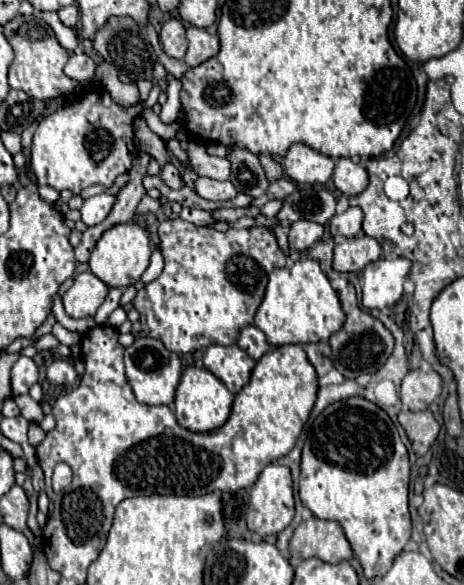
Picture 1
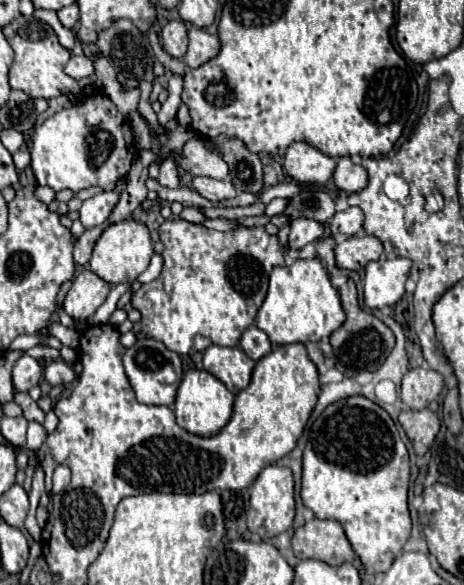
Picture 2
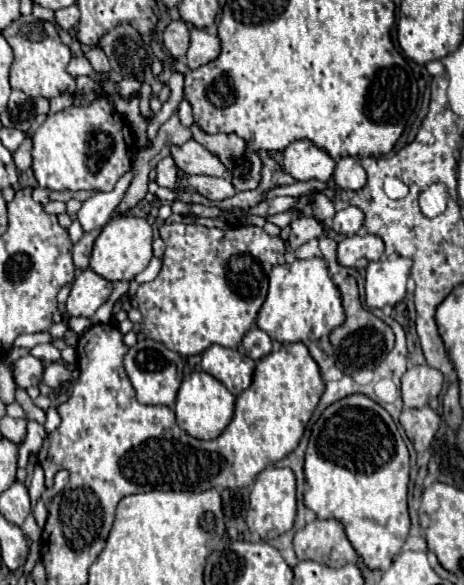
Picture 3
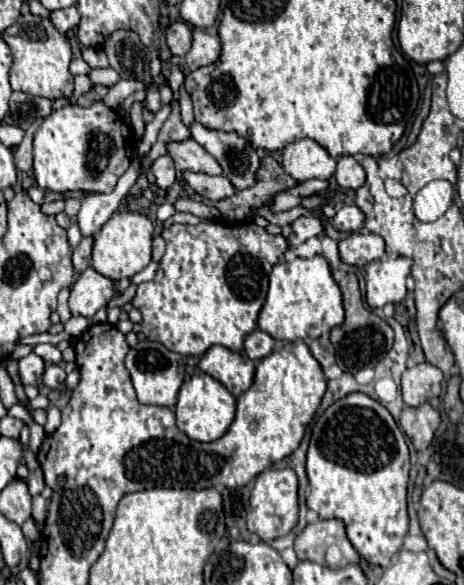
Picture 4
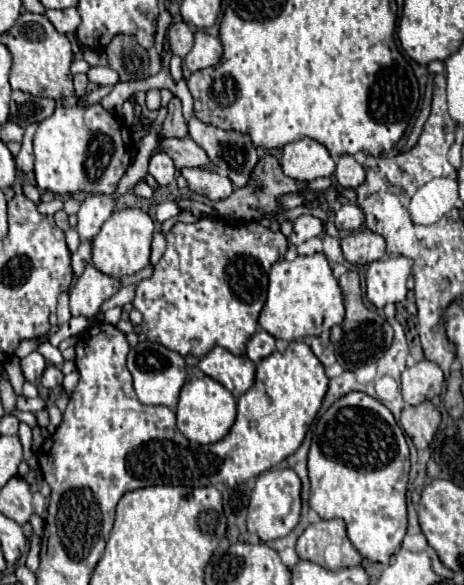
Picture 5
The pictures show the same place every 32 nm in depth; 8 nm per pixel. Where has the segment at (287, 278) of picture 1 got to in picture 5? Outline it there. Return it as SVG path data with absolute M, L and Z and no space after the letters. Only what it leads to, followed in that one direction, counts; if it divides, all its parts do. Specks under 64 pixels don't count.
M324 254L280 260L272 266L268 278L268 298L260 312L258 324L274 338L302 340L304 336L320 336L344 320L342 291Z

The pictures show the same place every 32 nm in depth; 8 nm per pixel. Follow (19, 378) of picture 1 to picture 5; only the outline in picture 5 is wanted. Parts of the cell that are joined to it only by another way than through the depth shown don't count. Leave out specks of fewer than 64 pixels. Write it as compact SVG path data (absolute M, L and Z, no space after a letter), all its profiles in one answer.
M32 352L26 358L22 358L22 370L24 370L26 382L36 382L42 376L46 364L48 362L46 362L46 358L40 352Z

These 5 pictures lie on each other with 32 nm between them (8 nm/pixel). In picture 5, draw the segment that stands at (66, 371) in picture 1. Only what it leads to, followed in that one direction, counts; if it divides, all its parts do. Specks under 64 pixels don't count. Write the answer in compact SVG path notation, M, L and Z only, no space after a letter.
M48 364L48 368L46 368L46 370L44 370L44 374L42 374L40 384L42 384L44 388L56 388L56 386L60 386L62 378L64 378L64 374L60 372L60 368L56 368L56 366Z

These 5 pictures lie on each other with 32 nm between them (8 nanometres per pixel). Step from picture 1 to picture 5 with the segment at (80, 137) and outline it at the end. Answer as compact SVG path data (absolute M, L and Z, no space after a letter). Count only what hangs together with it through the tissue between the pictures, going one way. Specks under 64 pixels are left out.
M100 104L94 106L58 106L56 112L42 120L34 134L34 172L40 190L52 194L114 194L120 178L130 166L132 136L114 114Z

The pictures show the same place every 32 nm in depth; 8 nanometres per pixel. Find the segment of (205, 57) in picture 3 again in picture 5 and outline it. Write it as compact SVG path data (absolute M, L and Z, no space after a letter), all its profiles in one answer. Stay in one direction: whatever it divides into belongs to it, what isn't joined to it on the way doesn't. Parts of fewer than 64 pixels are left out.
M198 30L194 46L186 54L184 64L188 66L190 72L198 72L202 68L216 66L220 62L220 58L222 58L222 42L220 42L220 38Z

